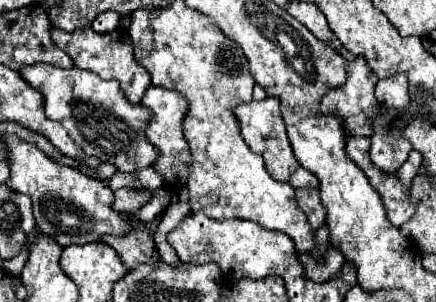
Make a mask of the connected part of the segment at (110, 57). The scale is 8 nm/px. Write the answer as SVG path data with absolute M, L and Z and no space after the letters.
M52 27L52 39L62 51L66 51L74 59L76 67L98 73L104 79L116 79L118 83L122 83L122 91L130 103L140 103L144 91L150 87L150 75L144 71L144 67L140 67L136 63L130 35L122 27L118 27L112 33L104 33L104 35L96 33L92 27L74 29L72 33L66 33L66 31Z

